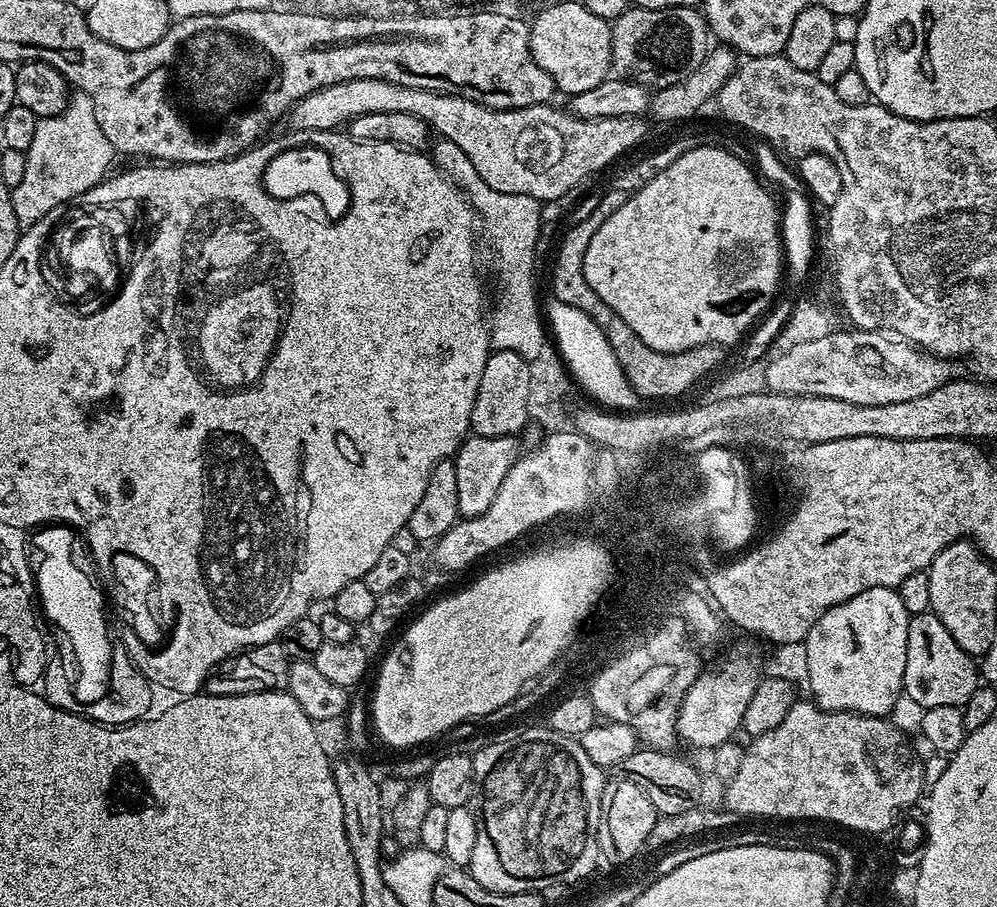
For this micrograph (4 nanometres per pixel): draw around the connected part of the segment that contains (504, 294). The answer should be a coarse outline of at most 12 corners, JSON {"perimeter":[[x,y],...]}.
{"perimeter":[[437,139],[430,155],[484,227],[500,301],[491,347],[530,361],[546,341],[532,263],[541,201],[502,194],[468,155]]}

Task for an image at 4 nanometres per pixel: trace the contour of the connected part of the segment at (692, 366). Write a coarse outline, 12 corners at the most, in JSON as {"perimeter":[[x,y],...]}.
{"perimeter":[[618,314],[596,320],[641,398],[688,392],[725,349],[650,350]]}

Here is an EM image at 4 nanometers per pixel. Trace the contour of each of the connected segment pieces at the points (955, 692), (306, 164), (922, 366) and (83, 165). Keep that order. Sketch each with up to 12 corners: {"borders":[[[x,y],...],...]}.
{"borders":[[[929,611],[911,617],[903,695],[963,709],[977,661]],[[277,151],[264,188],[279,200],[313,196],[332,220],[348,213],[348,183],[331,155]],[[829,330],[770,367],[780,395],[919,398],[951,359],[882,332]],[[75,91],[38,119],[12,189],[22,226],[89,193],[115,148]]]}

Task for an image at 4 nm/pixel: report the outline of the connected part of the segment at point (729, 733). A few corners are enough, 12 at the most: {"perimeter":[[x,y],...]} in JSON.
{"perimeter":[[744,638],[705,667],[676,734],[711,750],[741,731],[766,660]]}

